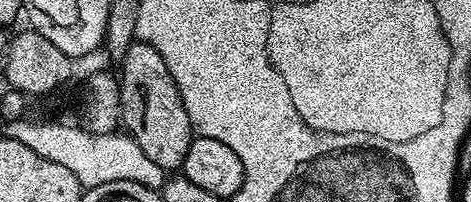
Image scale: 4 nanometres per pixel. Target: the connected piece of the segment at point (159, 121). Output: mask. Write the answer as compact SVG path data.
M135 41L120 56L120 122L128 135L137 142L139 149L155 161L161 170L173 173L180 168L187 157L187 149L192 145L195 132L187 117L183 97L167 69L167 65L151 49L140 41Z

